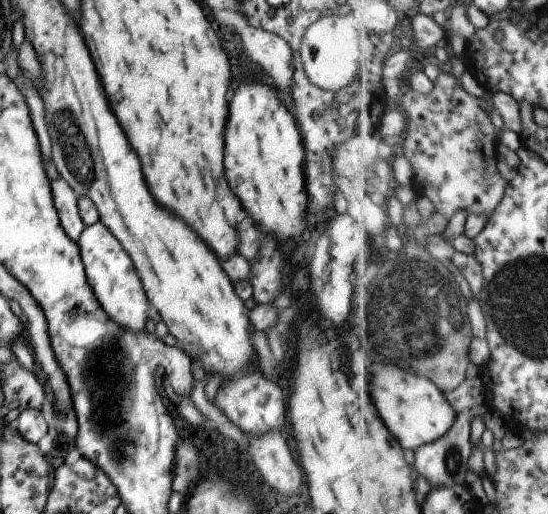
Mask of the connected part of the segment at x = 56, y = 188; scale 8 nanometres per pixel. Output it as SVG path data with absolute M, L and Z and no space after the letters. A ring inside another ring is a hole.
M63 177L51 179L50 182L61 225L65 233L76 242L87 226L79 213L78 196Z

